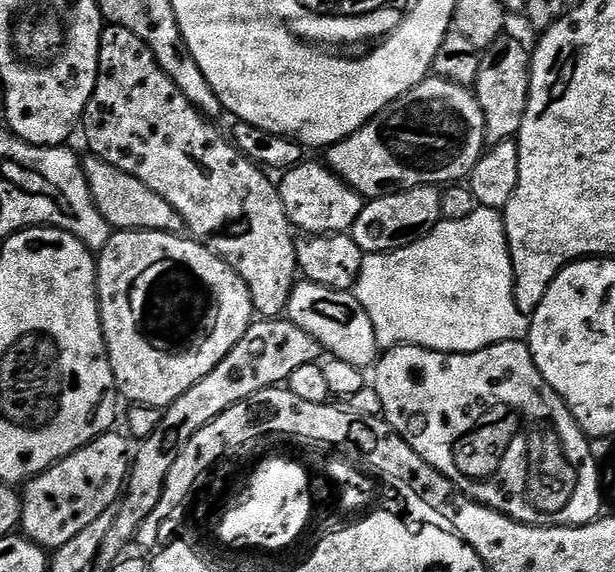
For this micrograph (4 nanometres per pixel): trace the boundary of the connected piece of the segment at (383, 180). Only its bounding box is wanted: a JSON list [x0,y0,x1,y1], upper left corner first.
[324,77,487,201]

